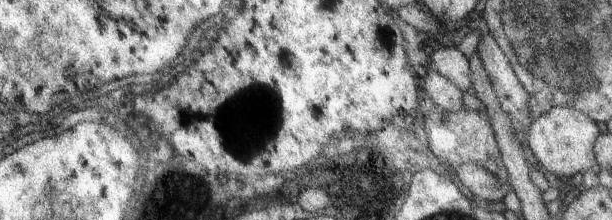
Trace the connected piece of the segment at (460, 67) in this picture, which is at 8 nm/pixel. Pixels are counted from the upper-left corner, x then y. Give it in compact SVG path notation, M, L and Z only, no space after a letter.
M442 47L430 55L430 69L440 74L458 90L466 91L471 86L471 72L466 56L456 47Z

